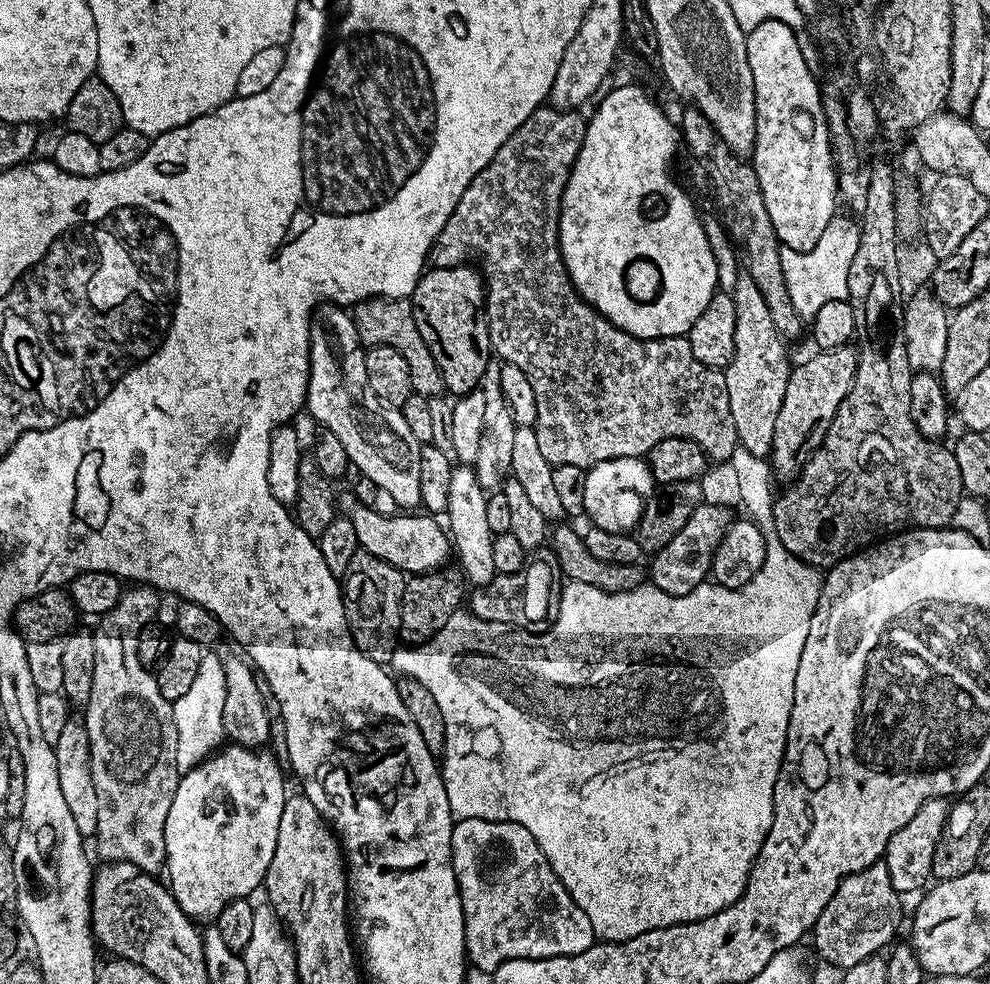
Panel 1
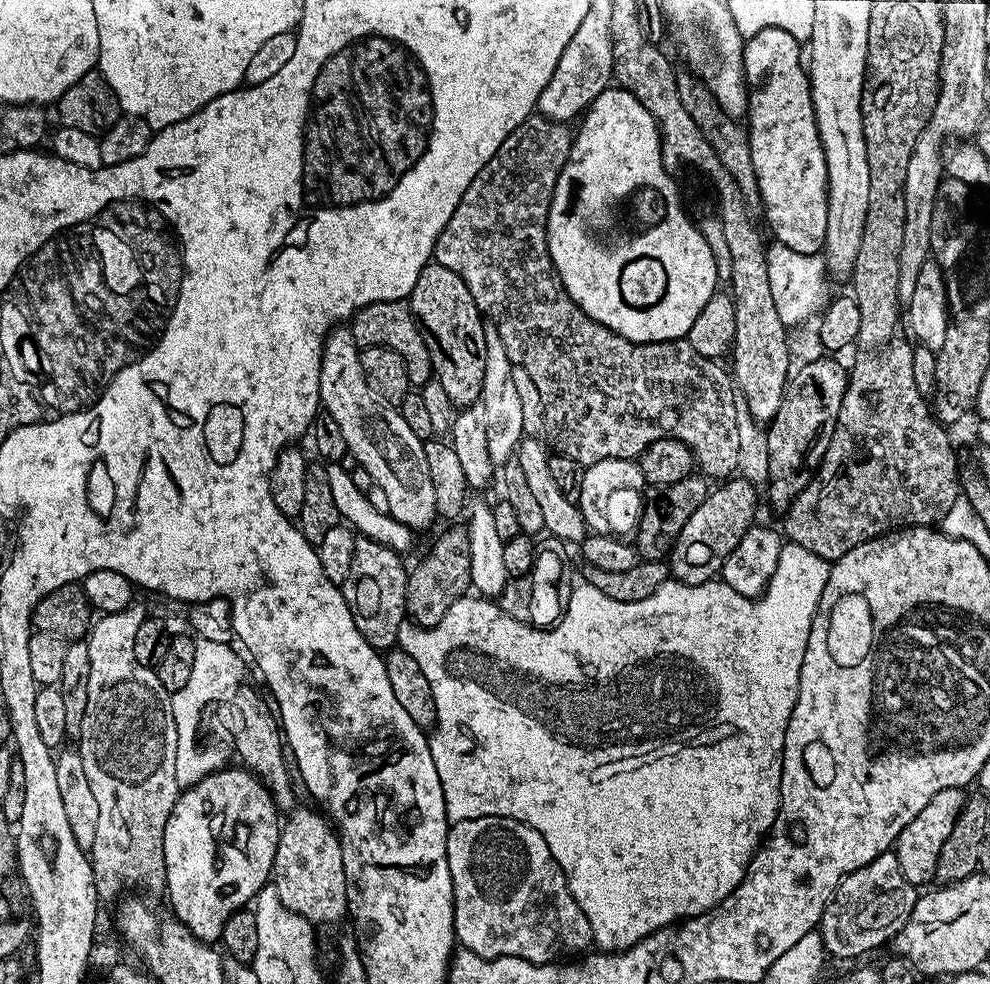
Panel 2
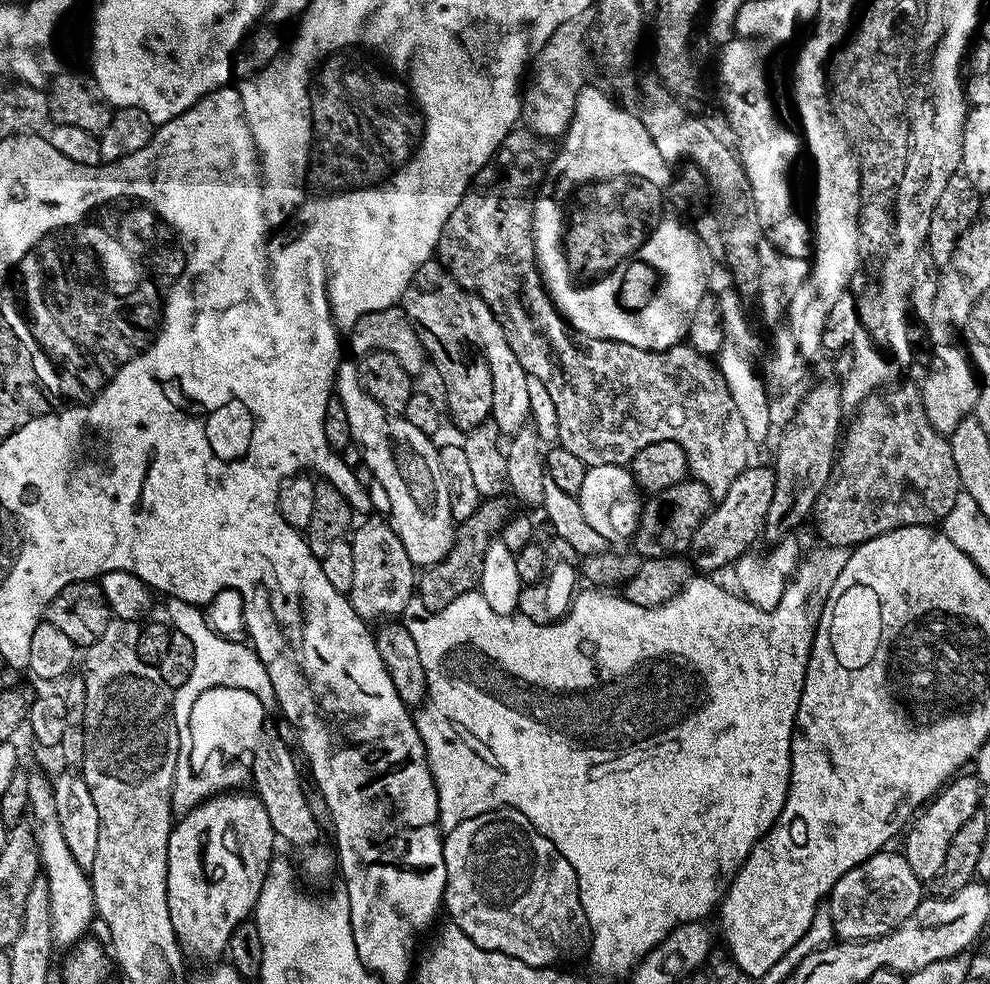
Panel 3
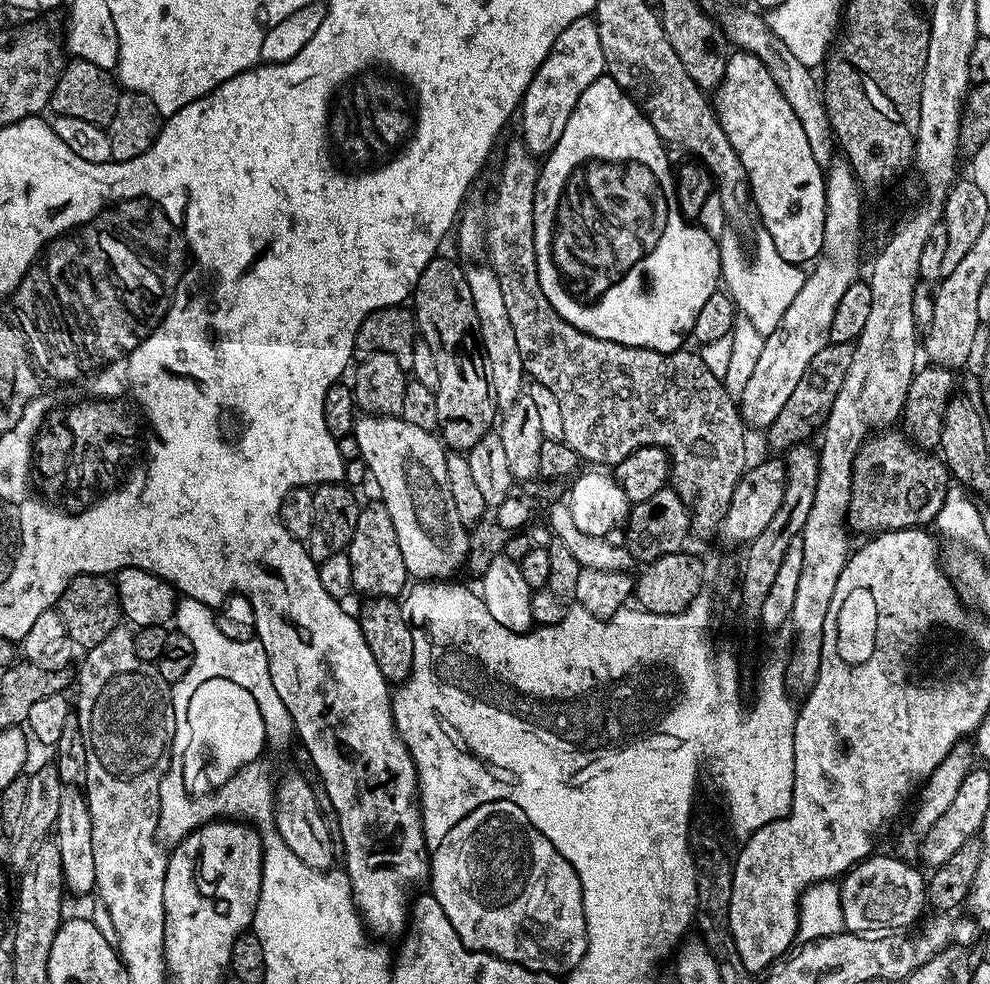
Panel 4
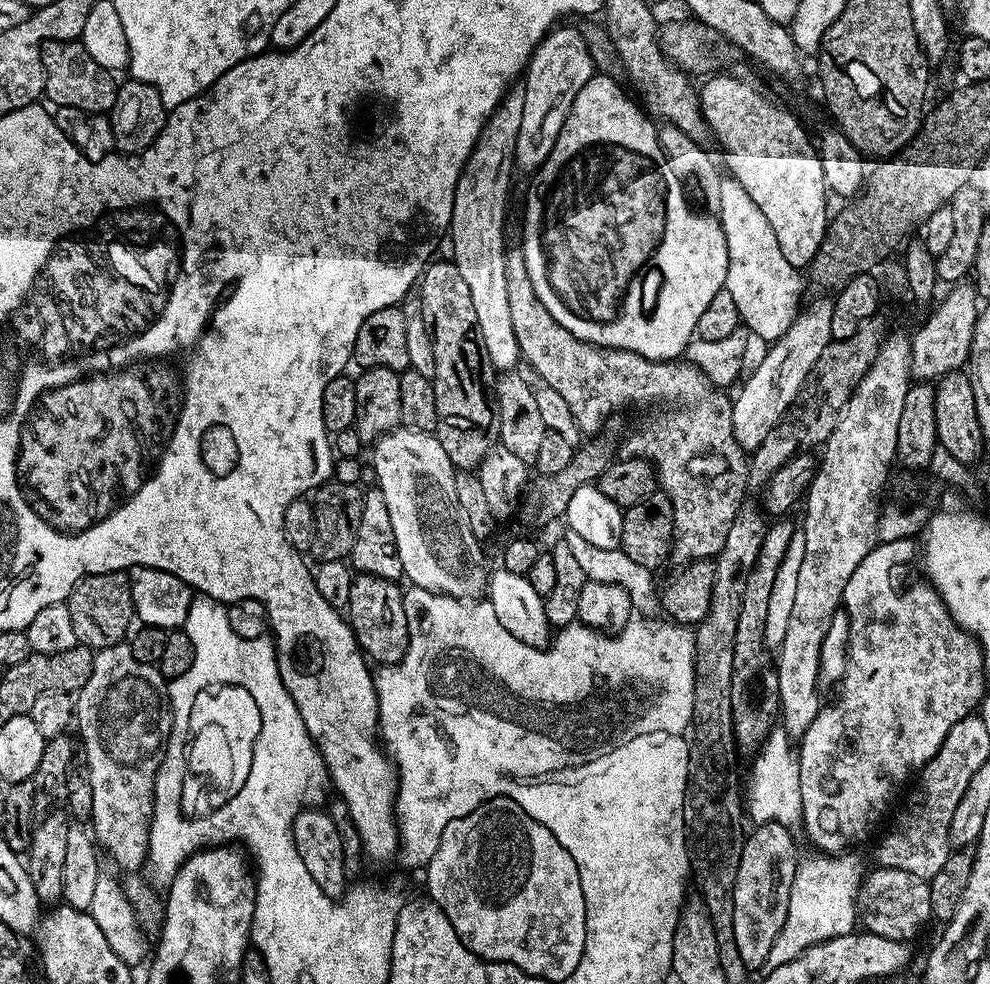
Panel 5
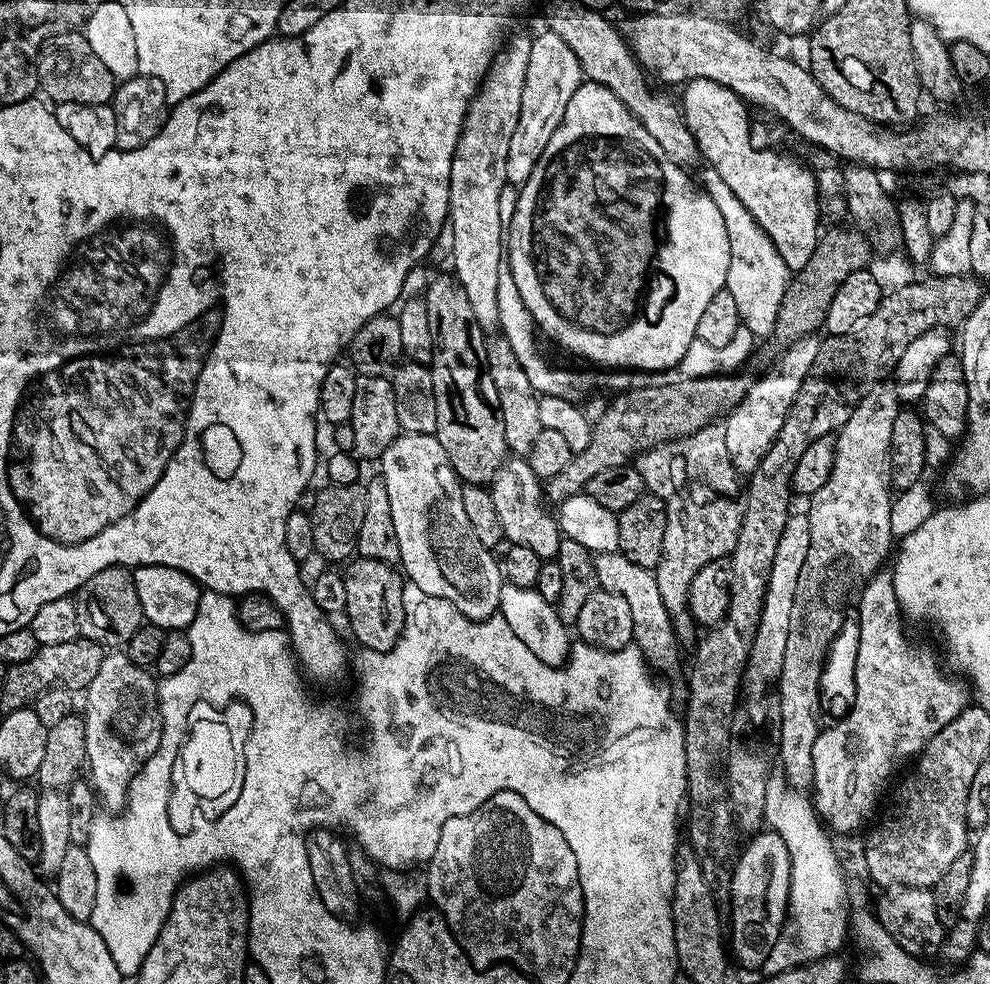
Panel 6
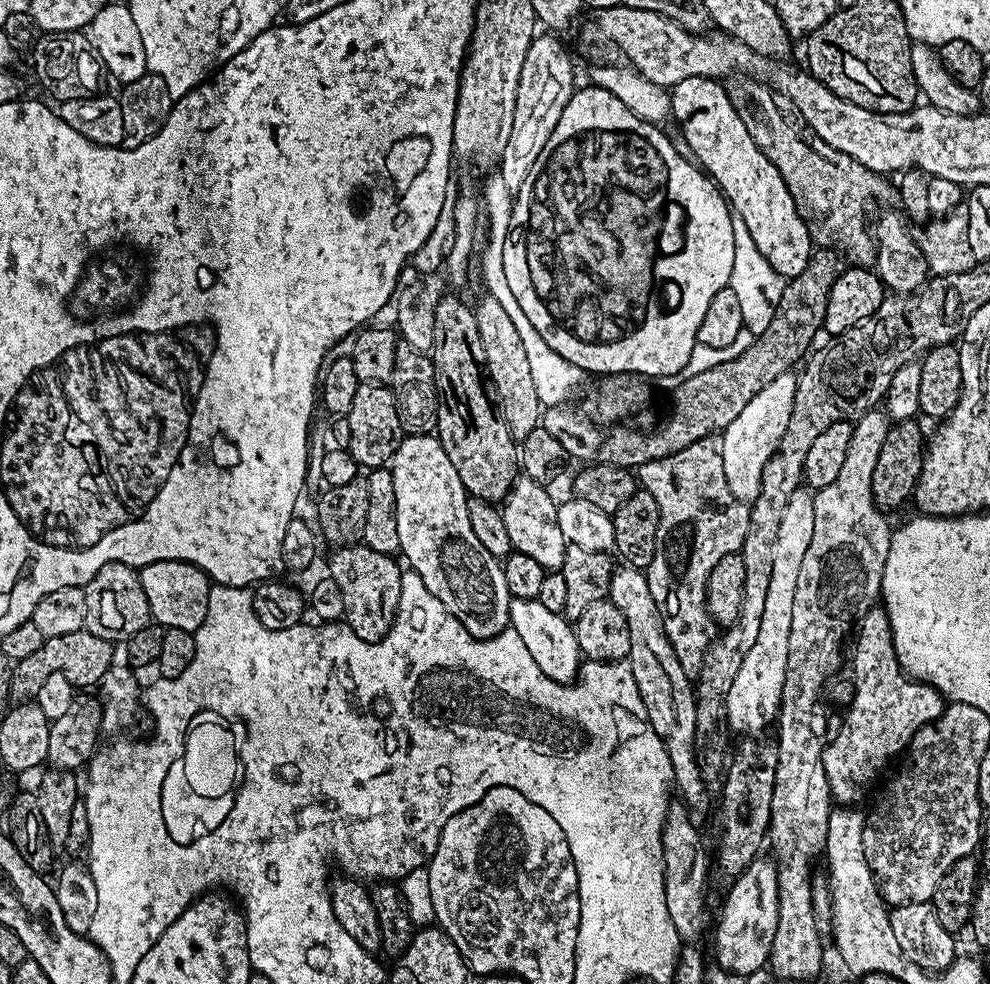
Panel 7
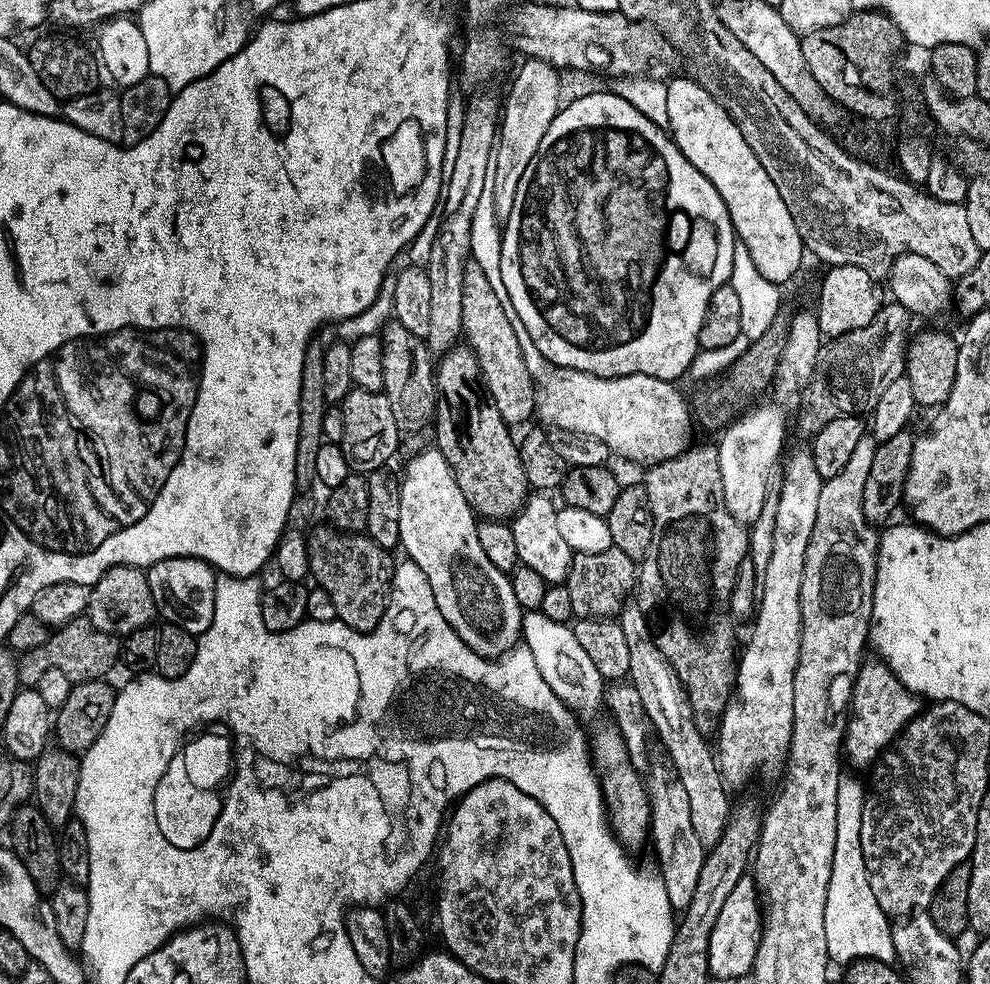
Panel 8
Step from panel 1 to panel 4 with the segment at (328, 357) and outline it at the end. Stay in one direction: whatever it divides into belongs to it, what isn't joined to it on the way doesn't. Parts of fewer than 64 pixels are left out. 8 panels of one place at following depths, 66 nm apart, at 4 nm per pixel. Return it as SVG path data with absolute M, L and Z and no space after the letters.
M361 415L356 421L354 429L354 441L356 440L356 448L359 459L366 462L368 471L374 474L374 478L378 478L378 483L382 486L382 502L386 506L386 510L390 514L390 522L394 522L394 530L398 534L398 546L402 549L402 562L406 562L406 570L409 577L415 578L420 582L432 582L437 578L452 578L456 571L465 567L465 560L468 556L468 536L469 529L462 522L462 518L458 518L458 506L454 506L454 494L450 494L450 482L446 478L446 448L443 443L433 433L422 430L418 426L410 426L410 422L400 419L399 416L370 416Z

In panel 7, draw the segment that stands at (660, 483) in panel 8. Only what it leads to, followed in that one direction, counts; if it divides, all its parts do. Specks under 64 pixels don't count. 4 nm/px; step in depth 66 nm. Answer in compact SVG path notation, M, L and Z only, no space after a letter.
M719 435L707 436L686 446L686 450L641 464L636 477L641 489L652 494L658 504L656 553L646 569L650 594L654 597L654 606L658 606L660 611L666 638L670 638L670 646L674 646L674 654L678 654L678 662L682 662L685 672L696 674L704 665L708 647L718 635L718 625L708 613L710 581L721 562L727 556L737 555L744 545L750 508L736 500L734 494L730 494L730 486L726 486Z

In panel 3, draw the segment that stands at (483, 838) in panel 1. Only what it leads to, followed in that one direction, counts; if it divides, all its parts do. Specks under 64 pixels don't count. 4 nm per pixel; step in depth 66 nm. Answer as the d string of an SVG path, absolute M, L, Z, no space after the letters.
M505 806L493 812L478 814L474 818L466 818L466 822L454 826L454 830L450 830L444 836L444 861L446 862L446 886L444 887L443 907L446 909L446 916L448 912L447 919L456 924L462 930L462 934L466 934L470 942L474 942L474 946L487 952L500 952L504 956L518 958L535 968L560 966L563 965L560 964L563 960L572 960L575 956L580 956L583 952L585 955L589 951L592 931L578 894L578 878L574 866L570 866L570 862L562 858L560 851L529 822L526 814Z

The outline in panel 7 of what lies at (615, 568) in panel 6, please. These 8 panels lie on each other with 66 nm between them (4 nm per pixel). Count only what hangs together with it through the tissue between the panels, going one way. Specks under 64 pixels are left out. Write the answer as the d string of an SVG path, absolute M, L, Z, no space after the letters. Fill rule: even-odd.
M620 566L612 573L607 599L612 601L626 618L630 630L630 654L626 663L634 674L634 682L644 703L647 723L664 739L670 754L670 764L675 787L680 788L683 803L689 809L704 808L708 804L708 788L700 775L700 764L696 761L696 693L689 673L685 672L666 630L654 597L650 594L648 577L641 569ZM708 787L708 788L707 788Z

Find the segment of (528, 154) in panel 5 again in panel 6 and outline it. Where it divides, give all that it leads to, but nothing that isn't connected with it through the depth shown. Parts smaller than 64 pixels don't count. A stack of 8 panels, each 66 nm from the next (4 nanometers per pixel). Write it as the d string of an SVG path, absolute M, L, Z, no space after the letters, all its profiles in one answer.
M549 30L542 31L530 46L530 66L526 66L526 86L522 90L522 114L518 114L518 130L510 141L510 158L506 158L506 178L509 185L527 185L530 174L550 142L550 134L558 130L562 114L566 114L574 90L585 79L577 55L570 50L562 38Z

